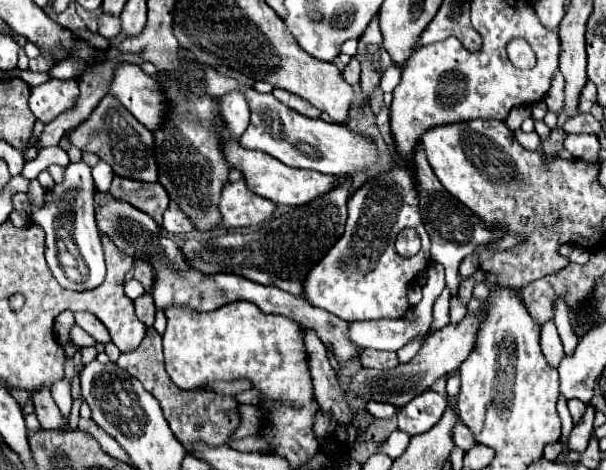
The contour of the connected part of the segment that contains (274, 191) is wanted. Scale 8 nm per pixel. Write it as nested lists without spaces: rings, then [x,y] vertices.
[[[228,140],[224,146],[224,154],[226,160],[234,166],[234,168],[242,168],[244,178],[248,188],[264,198],[270,198],[276,204],[286,204],[286,206],[304,206],[310,204],[314,198],[324,196],[326,192],[334,190],[340,182],[334,176],[328,174],[320,174],[314,170],[296,170],[296,168],[288,168],[282,162],[270,158],[268,154],[262,154],[260,150],[244,150],[238,140]]]

